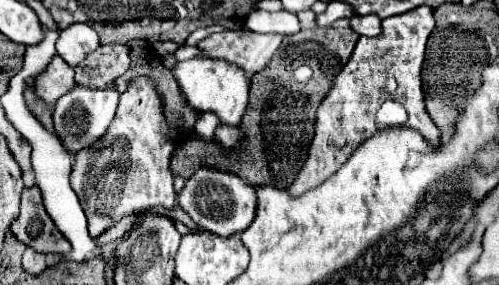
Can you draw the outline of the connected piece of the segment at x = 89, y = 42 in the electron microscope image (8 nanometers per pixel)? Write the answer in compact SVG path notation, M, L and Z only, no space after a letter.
M71 23L65 27L57 39L57 53L71 65L75 67L81 63L89 53L93 53L99 43L99 35L85 23Z

